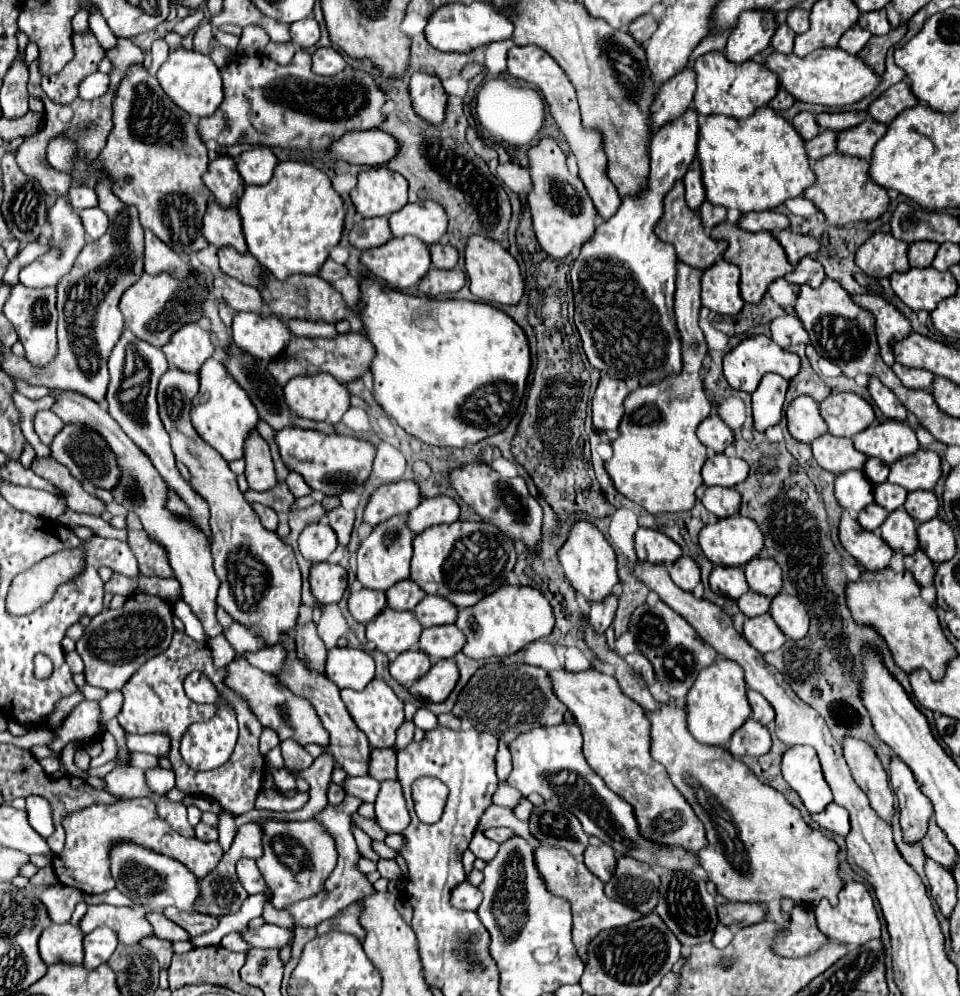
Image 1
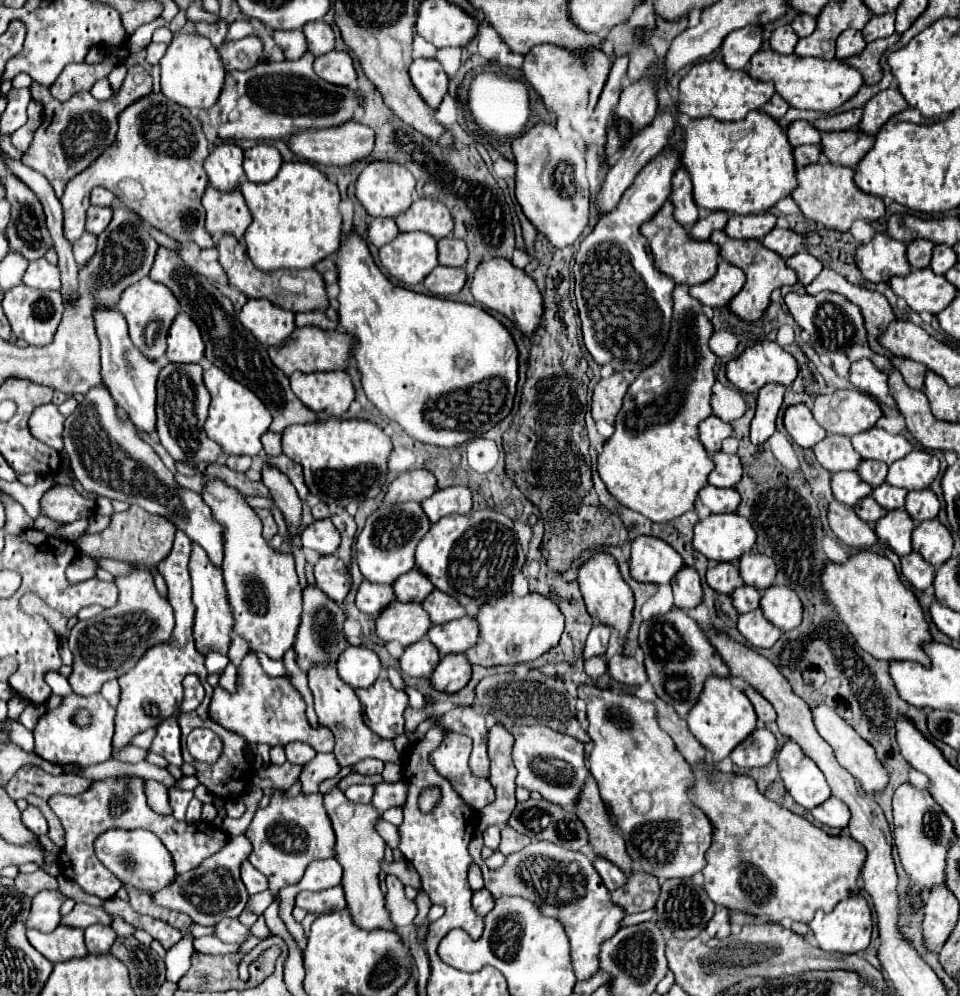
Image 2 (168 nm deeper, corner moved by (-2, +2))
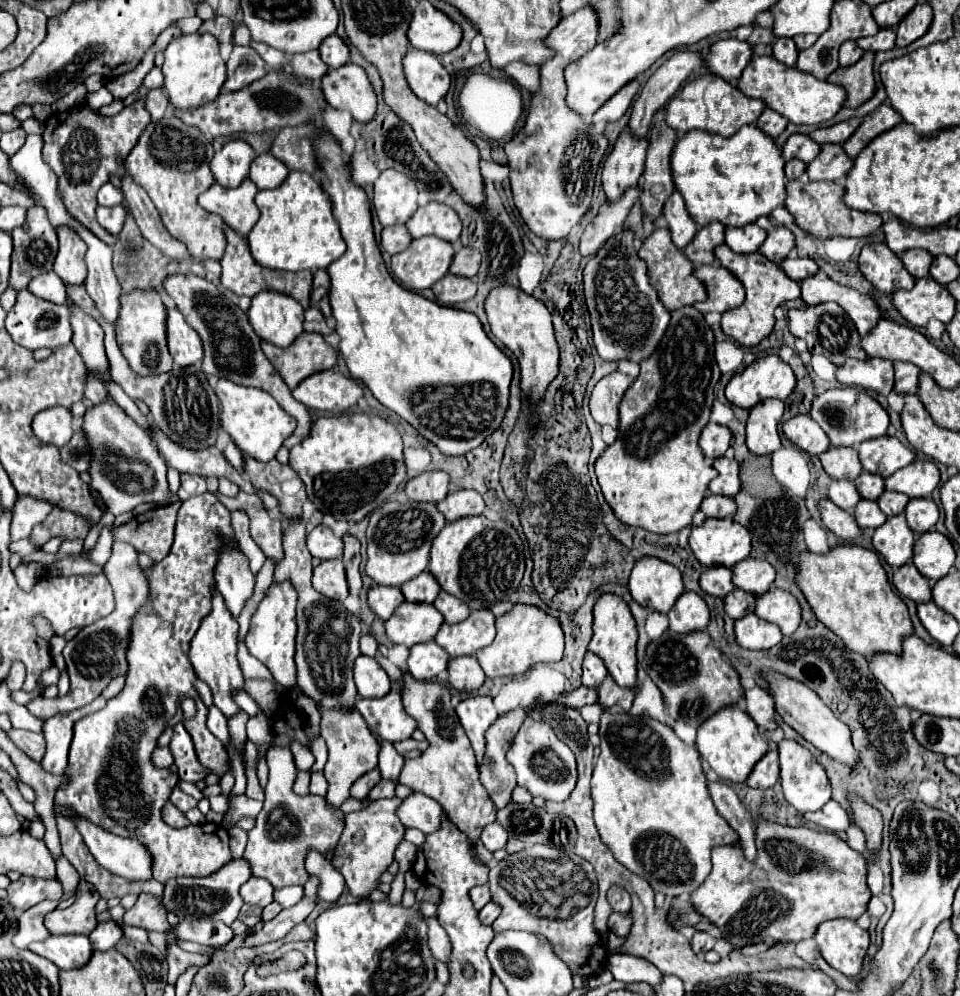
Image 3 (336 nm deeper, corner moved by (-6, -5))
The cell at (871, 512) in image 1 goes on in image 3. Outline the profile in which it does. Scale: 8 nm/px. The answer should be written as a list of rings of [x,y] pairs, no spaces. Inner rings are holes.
[[[861,499],[859,505],[855,507],[855,519],[861,529],[867,529],[867,527],[875,529],[887,521],[887,515],[883,515],[883,511],[879,509],[877,503]]]

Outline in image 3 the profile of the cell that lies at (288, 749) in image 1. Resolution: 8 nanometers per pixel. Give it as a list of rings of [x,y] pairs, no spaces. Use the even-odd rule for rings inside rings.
[[[291,743],[291,751],[293,751],[293,757],[295,757],[295,765],[299,771],[309,771],[315,763],[315,757],[313,753],[309,751],[309,747],[305,745],[299,745],[299,743]]]

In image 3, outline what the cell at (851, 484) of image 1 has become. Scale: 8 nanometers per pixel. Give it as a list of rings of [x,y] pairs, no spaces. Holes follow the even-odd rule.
[[[841,479],[841,481],[833,481],[829,485],[829,499],[845,509],[845,511],[853,511],[855,505],[861,501],[861,495],[859,491],[855,489],[855,483],[853,481],[847,481],[847,479]]]

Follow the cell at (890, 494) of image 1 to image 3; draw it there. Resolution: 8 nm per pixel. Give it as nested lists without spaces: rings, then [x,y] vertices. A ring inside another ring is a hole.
[[[885,491],[885,493],[877,499],[879,509],[881,509],[887,517],[893,517],[893,515],[903,513],[907,503],[909,503],[909,497],[907,497],[907,495],[903,495],[903,493],[893,493],[893,491]]]

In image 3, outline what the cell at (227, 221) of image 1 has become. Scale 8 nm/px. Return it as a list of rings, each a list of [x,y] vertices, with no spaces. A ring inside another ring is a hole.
[[[245,179],[235,189],[225,189],[213,183],[205,193],[199,195],[199,205],[209,213],[219,215],[227,227],[247,237],[259,219],[259,209],[253,203],[257,191],[257,185],[249,179]]]

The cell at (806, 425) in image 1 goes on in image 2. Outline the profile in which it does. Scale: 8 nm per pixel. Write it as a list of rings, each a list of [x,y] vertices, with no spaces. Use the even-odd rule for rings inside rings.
[[[795,404],[787,408],[783,416],[783,424],[789,436],[801,448],[813,448],[817,442],[821,442],[827,436],[827,432],[819,426],[819,422],[815,422],[807,404]]]

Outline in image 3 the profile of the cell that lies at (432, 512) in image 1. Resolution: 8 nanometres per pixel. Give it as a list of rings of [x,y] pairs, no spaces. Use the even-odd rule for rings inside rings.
[[[463,489],[463,491],[449,493],[443,501],[437,503],[437,509],[439,509],[439,513],[443,513],[443,517],[447,521],[457,521],[463,517],[481,515],[485,509],[485,503],[477,491]]]

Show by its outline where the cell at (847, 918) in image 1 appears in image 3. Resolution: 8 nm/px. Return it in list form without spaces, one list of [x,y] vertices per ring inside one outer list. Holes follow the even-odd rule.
[[[831,919],[831,921],[825,921],[817,927],[817,933],[815,933],[815,941],[817,941],[817,947],[823,955],[823,959],[837,971],[841,971],[843,975],[857,975],[861,971],[861,965],[863,965],[863,957],[867,953],[867,947],[869,947],[869,931],[861,929],[857,925],[857,921],[853,919]]]

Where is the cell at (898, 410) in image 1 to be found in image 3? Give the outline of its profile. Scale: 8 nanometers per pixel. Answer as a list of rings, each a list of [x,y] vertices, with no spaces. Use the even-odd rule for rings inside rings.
[[[847,359],[837,369],[837,381],[847,387],[869,389],[887,397],[893,391],[893,363],[887,359]]]

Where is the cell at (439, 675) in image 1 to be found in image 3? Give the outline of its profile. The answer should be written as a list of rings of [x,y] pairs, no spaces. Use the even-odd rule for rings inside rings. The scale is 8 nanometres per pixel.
[[[455,657],[449,659],[449,685],[457,691],[467,691],[473,693],[477,691],[483,681],[485,681],[485,673],[479,667],[475,657]]]

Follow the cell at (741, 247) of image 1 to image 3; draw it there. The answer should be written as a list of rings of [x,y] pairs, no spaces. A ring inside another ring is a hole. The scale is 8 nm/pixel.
[[[719,245],[719,249],[715,249],[715,257],[721,261],[721,265],[725,269],[729,269],[745,287],[745,301],[741,307],[737,309],[729,309],[723,313],[721,317],[721,329],[725,335],[733,337],[737,343],[741,345],[757,345],[761,339],[765,339],[773,325],[775,325],[775,317],[773,317],[773,311],[777,305],[783,305],[785,301],[791,301],[791,299],[797,299],[801,295],[801,289],[799,289],[799,283],[789,279],[783,269],[779,265],[775,265],[773,261],[769,261],[767,257],[763,257],[761,253],[735,253],[731,249],[727,249],[727,245]]]

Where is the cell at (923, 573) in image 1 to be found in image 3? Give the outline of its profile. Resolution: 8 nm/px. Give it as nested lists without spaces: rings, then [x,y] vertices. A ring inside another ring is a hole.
[[[907,561],[903,567],[899,567],[893,575],[893,583],[897,587],[897,591],[903,597],[913,599],[915,603],[927,603],[931,601],[931,583],[927,577],[923,577],[921,573],[917,573],[915,565],[911,561]]]

